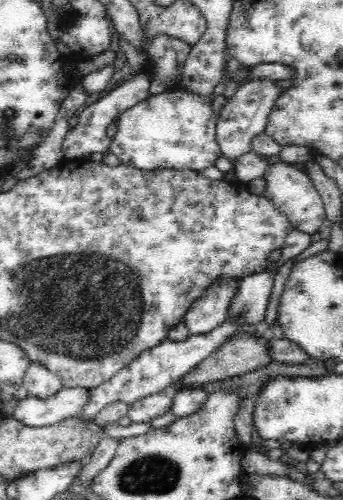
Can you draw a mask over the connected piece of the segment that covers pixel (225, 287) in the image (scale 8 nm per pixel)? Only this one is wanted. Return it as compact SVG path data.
M223 276L223 278L217 278L213 284L207 286L207 290L183 314L184 318L182 322L190 334L203 335L209 333L211 330L217 329L228 318L228 308L235 298L243 277L245 276L241 276L241 278L237 278L236 276L233 276L233 278L224 278Z

